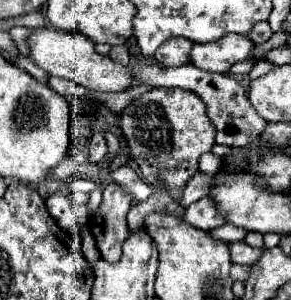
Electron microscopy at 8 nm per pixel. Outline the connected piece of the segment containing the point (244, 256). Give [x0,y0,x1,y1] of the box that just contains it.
[231,241,263,265]

